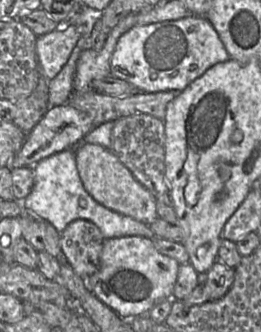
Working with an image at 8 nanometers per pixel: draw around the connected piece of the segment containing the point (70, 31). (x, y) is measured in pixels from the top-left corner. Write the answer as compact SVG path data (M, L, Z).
M63 24L60 29L37 36L36 55L39 75L53 79L68 61L80 34L75 25Z

